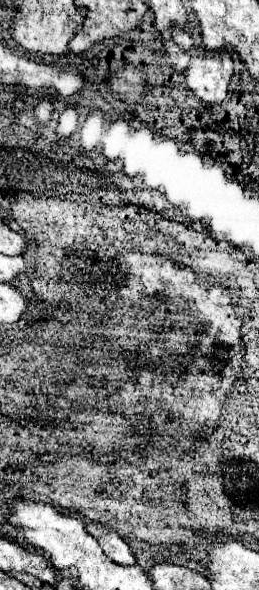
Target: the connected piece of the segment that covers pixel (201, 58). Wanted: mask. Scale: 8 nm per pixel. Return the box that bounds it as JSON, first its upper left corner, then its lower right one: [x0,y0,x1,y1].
[187,48,233,102]

